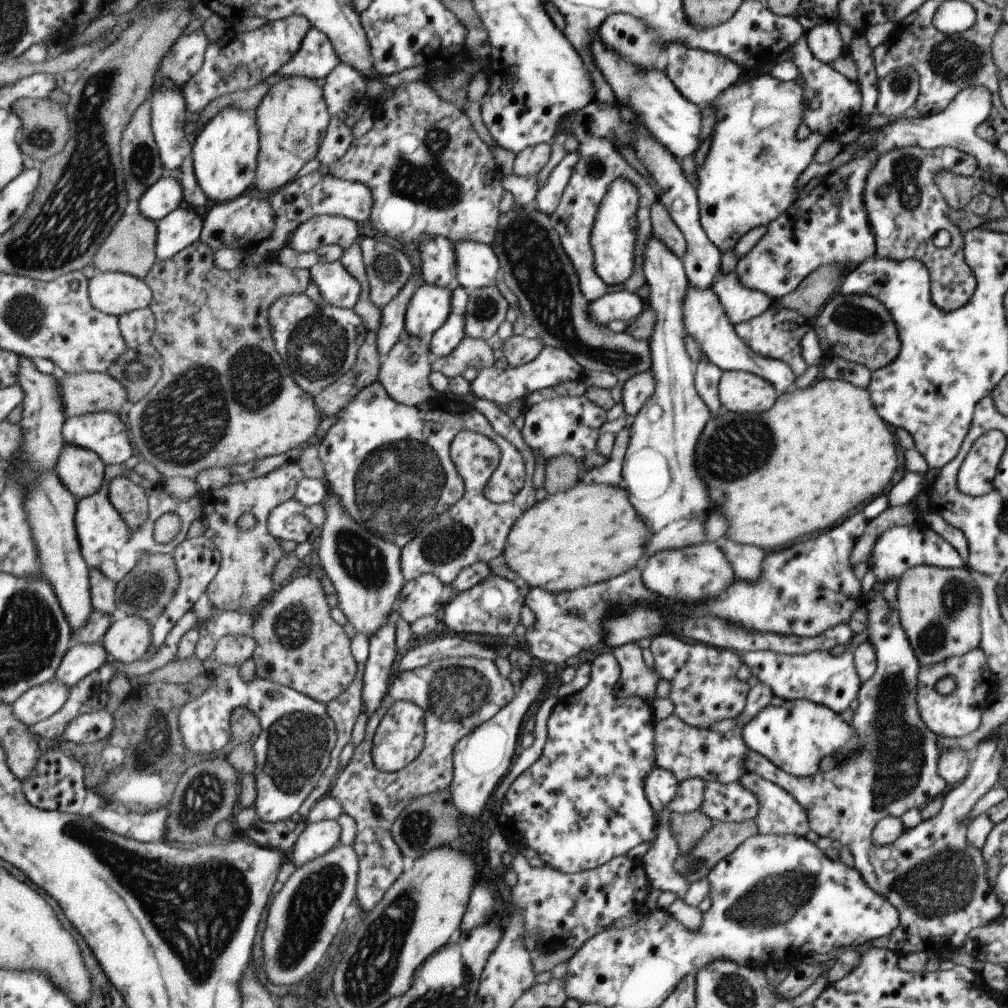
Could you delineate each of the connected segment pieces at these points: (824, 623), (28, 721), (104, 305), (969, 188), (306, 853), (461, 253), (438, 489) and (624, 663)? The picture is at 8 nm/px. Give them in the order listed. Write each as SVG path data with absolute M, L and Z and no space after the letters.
M859 511L811 542L806 540L790 549L765 552L757 582L745 582L745 579L741 582L736 577L715 598L695 606L709 606L711 614L743 630L779 636L813 638L837 624L847 624L859 602L859 582L849 568L849 554L855 540L863 534L866 522L865 515Z
M61 680L34 686L14 702L15 718L19 718L25 726L35 726L57 714L66 705L70 694L70 688Z
M97 271L90 279L92 302L105 314L121 315L151 307L154 290L146 279L124 272Z
M943 170L942 174L935 178L935 186L951 210L963 210L973 196L982 192L983 184L978 175L964 177Z
M337 820L309 823L289 853L297 867L313 862L315 858L331 852L341 840L341 826Z
M457 241L454 243L454 251L457 259L457 286L466 290L495 286L499 265L489 244Z
M379 381L365 386L359 394L337 415L337 422L324 435L323 442L318 447L323 461L330 490L339 496L339 502L347 508L347 512L370 533L379 535L395 546L405 546L413 536L422 532L422 527L429 524L433 518L443 514L449 506L453 506L462 496L462 475L450 458L450 442L459 432L471 431L489 438L501 449L501 457L497 468L487 479L483 496L493 503L503 503L511 500L523 486L525 467L521 454L507 442L502 435L493 432L490 421L473 405L455 403L443 396L422 402L417 406L405 406L395 402L386 393Z
M626 643L610 650L621 667L621 681L616 687L618 696L655 697L655 684L659 676L641 659L641 648L635 643Z

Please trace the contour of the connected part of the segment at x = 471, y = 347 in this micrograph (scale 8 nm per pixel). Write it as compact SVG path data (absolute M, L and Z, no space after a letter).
M463 337L461 344L449 356L432 360L433 372L440 372L451 379L458 377L467 367L477 371L493 367L498 355L490 342L483 338Z

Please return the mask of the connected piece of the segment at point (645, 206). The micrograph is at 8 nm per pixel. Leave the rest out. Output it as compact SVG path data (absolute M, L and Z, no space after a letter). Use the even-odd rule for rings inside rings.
M589 136L589 138L578 142L576 152L577 166L575 166L575 170L573 170L568 184L563 189L557 208L555 208L552 215L548 215L551 226L557 233L559 244L565 251L569 262L576 272L579 290L581 290L581 294L583 294L585 300L588 302L597 301L598 298L606 294L619 291L635 293L645 282L642 273L643 250L645 250L645 242L647 242L647 238L651 236L652 232L649 210L651 204L655 204L655 200L658 200L658 196L655 194L655 190L651 188L651 184L625 162L623 157L611 146L609 140ZM615 178L629 180L637 188L637 194L639 194L637 210L635 210L637 228L635 228L635 250L633 250L634 265L629 278L623 284L619 285L606 283L598 275L594 266L594 250L590 242L590 236L594 228L595 214L597 214L599 205L602 204L603 197L606 196L607 189Z

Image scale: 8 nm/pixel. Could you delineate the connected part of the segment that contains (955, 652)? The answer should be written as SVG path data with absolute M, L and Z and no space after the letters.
M911 566L899 576L895 596L898 620L921 665L934 665L945 658L961 656L981 644L981 620L978 618L981 595L965 568Z

